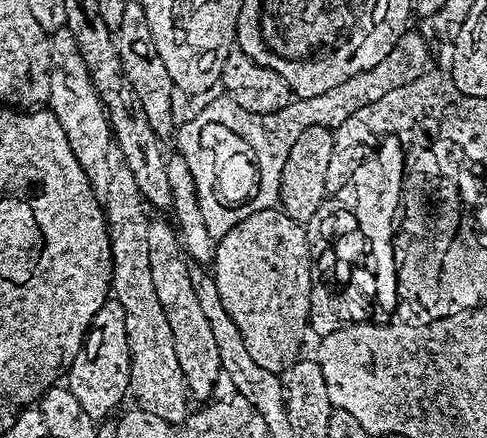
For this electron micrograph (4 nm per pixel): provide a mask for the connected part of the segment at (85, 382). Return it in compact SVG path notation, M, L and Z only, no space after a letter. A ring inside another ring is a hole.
M111 297L105 299L102 309L98 309L98 313L94 313L92 324L88 326L88 331L84 334L84 340L78 353L67 364L66 379L67 375L66 386L68 390L92 420L105 420L109 416L107 414L114 410L123 399L126 399L128 382L130 381L130 357L126 341L126 319L122 313L122 305L118 305L116 299Z

